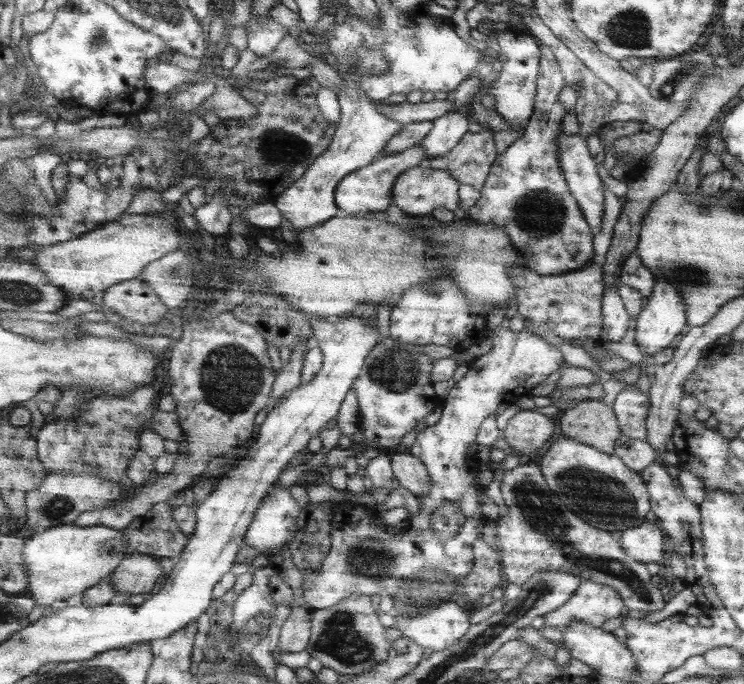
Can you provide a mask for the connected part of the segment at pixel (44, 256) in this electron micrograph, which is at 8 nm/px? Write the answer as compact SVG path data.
M125 214L123 218L106 223L90 233L85 233L82 237L42 247L41 251L30 262L39 266L39 270L43 270L43 274L46 275L45 278L50 279L51 282L55 283L55 286L62 287L67 294L71 292L83 300L100 305L103 304L103 296L111 286L139 277L147 265L182 248L184 240L185 238L165 218L155 214L148 216Z

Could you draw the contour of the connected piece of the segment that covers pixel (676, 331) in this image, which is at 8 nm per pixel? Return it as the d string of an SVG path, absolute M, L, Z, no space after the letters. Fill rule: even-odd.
M655 276L651 294L647 296L645 306L641 306L641 310L635 318L635 345L642 353L646 363L657 352L668 348L671 342L675 342L683 334L686 329L684 310L683 300L677 294L677 290L671 284L667 284L665 280Z

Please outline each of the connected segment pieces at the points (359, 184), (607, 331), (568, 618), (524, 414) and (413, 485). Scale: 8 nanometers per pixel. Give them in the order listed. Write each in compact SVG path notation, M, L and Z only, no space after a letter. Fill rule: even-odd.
M413 145L403 152L384 155L374 159L371 164L355 170L346 176L336 188L336 201L343 215L366 216L373 212L383 212L391 205L391 194L394 182L402 172L424 163L426 151L418 145Z
M617 283L604 286L601 298L602 335L606 342L619 342L625 336L630 317L620 300Z
M581 581L562 606L541 617L541 624L562 630L569 622L585 622L589 626L604 626L605 620L628 614L619 596L597 582Z
M519 410L500 431L500 437L514 450L514 454L531 457L553 434L549 416L534 410Z
M407 452L389 453L389 458L394 484L398 484L415 496L429 491L429 475L417 458L410 456Z

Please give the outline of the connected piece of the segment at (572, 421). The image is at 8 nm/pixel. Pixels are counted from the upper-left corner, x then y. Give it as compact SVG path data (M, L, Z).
M599 400L580 401L562 411L559 430L571 440L609 455L612 455L615 440L620 435L611 407Z

